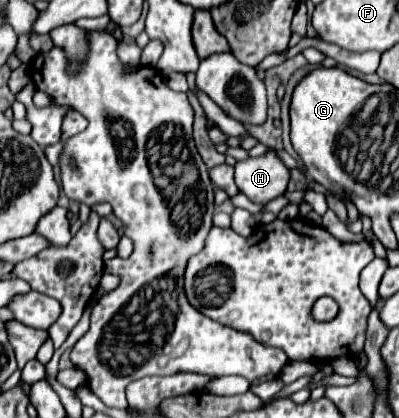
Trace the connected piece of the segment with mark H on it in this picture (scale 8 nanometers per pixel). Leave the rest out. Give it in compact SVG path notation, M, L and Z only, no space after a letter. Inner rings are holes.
M267 150L263 156L247 158L235 166L235 182L239 190L253 202L267 204L287 190L291 172L277 156Z

